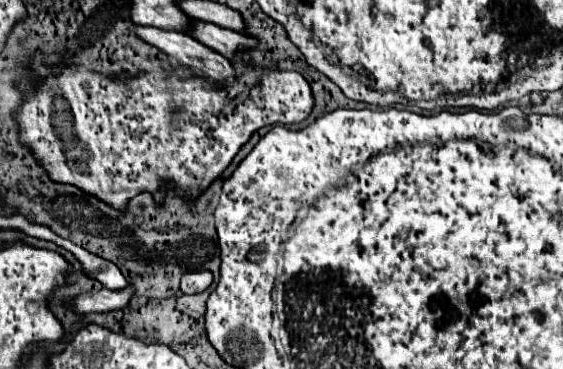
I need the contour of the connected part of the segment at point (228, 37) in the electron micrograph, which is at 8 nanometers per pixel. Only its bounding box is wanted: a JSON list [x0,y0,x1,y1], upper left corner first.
[185,19,255,59]

